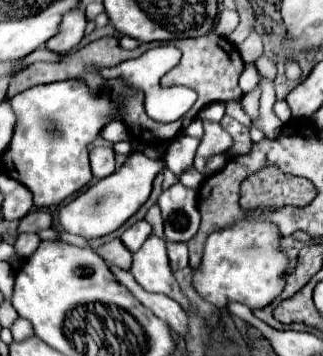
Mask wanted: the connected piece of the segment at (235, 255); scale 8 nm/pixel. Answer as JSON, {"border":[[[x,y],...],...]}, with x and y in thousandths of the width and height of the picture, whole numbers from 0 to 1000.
{"border":[[[740,621],[721,638],[666,649],[635,683],[628,739],[604,767],[604,812],[666,862],[709,846],[759,851],[777,868],[820,862],[876,817],[876,772],[889,767],[889,716],[864,699],[864,660],[845,626]]]}

